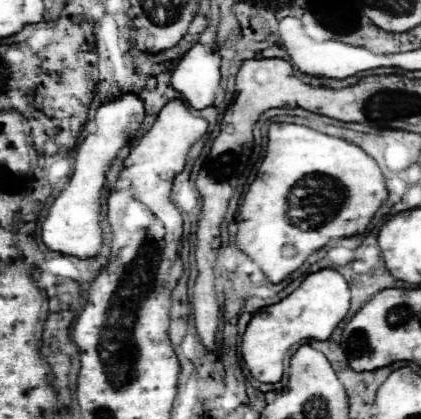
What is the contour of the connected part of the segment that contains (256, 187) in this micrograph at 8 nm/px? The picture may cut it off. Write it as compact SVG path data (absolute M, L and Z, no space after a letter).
M272 124L268 130L266 156L256 180L244 194L236 216L236 246L262 268L270 282L282 282L288 274L300 268L314 250L326 246L328 240L362 234L386 198L388 192L380 168L360 146L306 126Z

